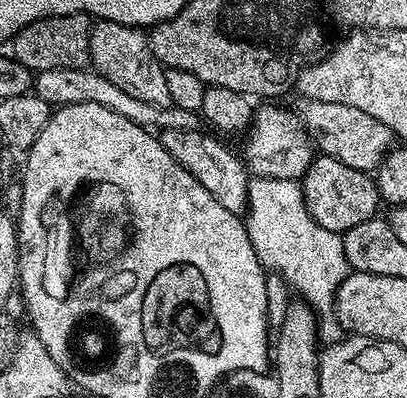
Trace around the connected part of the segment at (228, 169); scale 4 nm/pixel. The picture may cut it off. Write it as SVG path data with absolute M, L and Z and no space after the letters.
M172 129L171 131L163 130L160 138L164 149L168 149L168 153L172 153L174 160L184 165L184 169L188 169L188 173L192 173L192 177L196 177L196 181L200 181L200 185L204 185L204 189L208 189L208 193L212 193L212 197L216 197L216 201L220 201L220 205L228 209L228 213L241 216L249 205L251 176L248 174L248 168L239 156L237 159L221 143L223 142L221 138L210 135L205 135L202 129L193 131Z

